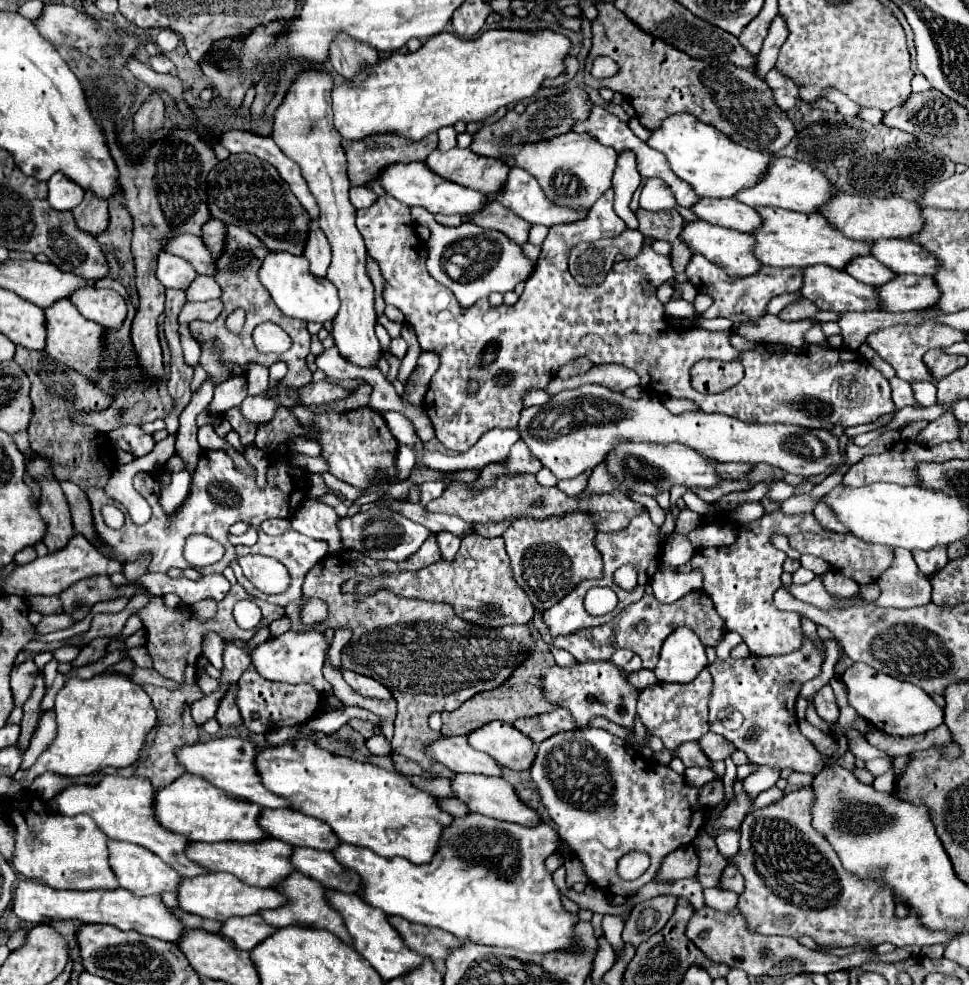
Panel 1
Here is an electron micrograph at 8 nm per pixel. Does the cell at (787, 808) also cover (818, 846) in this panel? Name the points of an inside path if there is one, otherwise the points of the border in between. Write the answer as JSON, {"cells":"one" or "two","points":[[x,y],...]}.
{"cells":"one","points":[[802,825]]}

